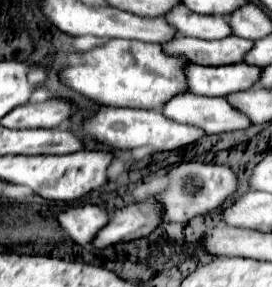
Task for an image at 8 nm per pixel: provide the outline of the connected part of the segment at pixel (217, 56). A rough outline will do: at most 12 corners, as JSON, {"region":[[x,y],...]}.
{"region":[[176,35],[162,43],[170,57],[196,65],[242,61],[252,41],[202,41]]}

